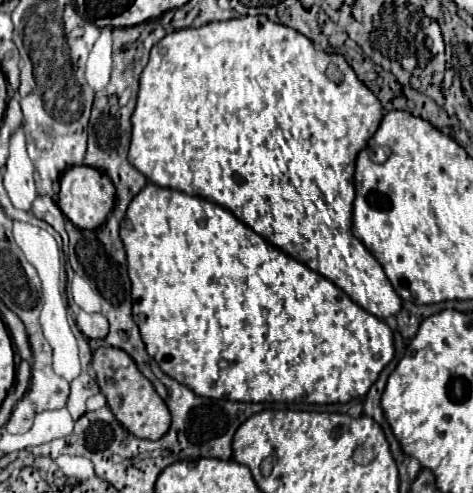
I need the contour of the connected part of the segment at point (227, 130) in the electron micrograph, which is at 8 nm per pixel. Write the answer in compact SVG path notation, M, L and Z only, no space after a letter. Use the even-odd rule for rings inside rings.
M242 16L232 18L226 22L210 22L200 28L182 28L172 34L166 34L150 52L150 60L140 76L140 92L138 102L132 112L132 142L128 160L134 164L152 184L174 188L192 196L200 196L204 200L216 202L224 208L228 208L238 220L242 220L246 226L250 226L254 232L258 232L266 242L278 246L288 256L296 258L298 262L306 264L314 272L328 278L332 284L342 288L358 306L362 306L366 312L388 318L398 314L402 308L400 296L394 292L390 280L386 278L382 266L374 256L364 248L360 240L352 236L352 202L354 202L354 162L358 152L366 146L370 136L378 130L382 122L382 106L378 98L358 80L350 64L340 54L326 54L322 50L316 50L312 40L308 40L304 34L300 34L294 28L288 28L284 24L276 24L268 20L266 16ZM334 62L334 82L326 74L328 66Z

